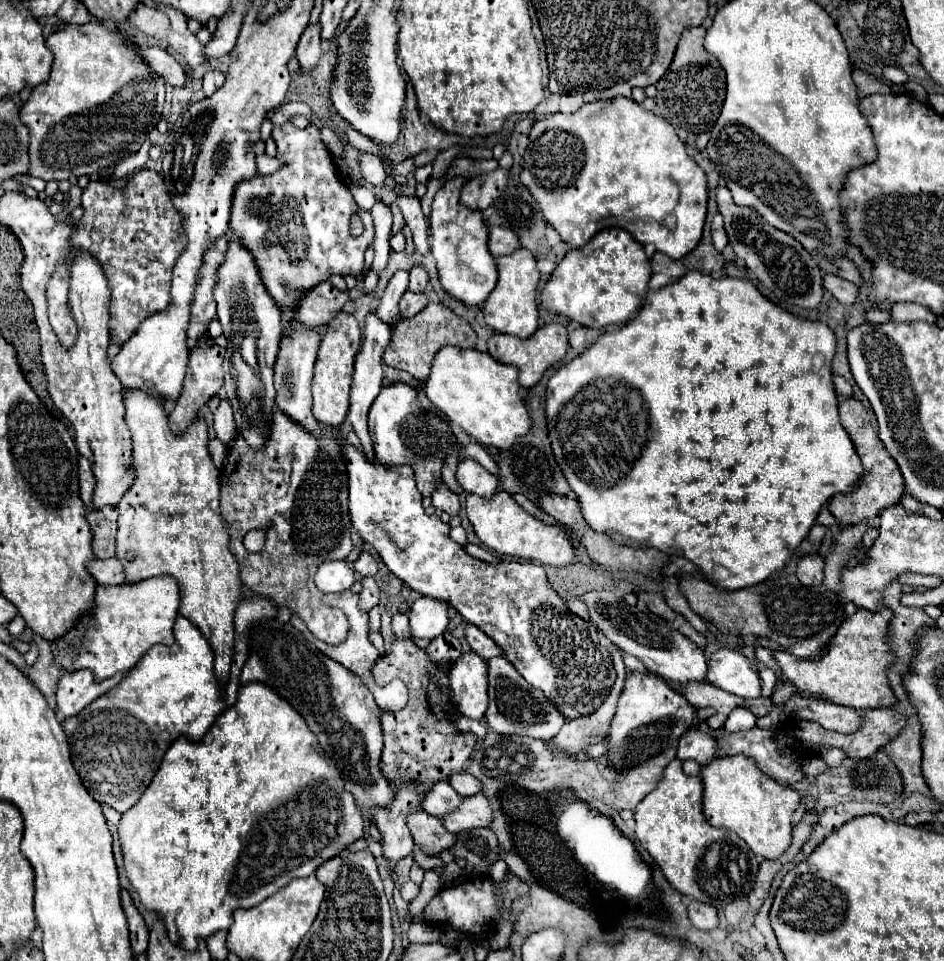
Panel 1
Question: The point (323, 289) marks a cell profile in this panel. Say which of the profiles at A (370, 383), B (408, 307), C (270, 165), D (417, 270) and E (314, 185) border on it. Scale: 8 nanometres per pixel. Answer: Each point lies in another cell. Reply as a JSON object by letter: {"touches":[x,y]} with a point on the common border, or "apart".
{"A":"apart","B":"apart","C":"apart","D":"apart","E":{"touches":[303,294]}}

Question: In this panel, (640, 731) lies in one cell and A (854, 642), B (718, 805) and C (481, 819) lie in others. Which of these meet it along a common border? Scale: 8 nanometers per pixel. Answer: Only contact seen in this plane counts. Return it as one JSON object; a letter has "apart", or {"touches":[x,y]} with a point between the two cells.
{"A":"apart","B":"apart","C":"apart"}

